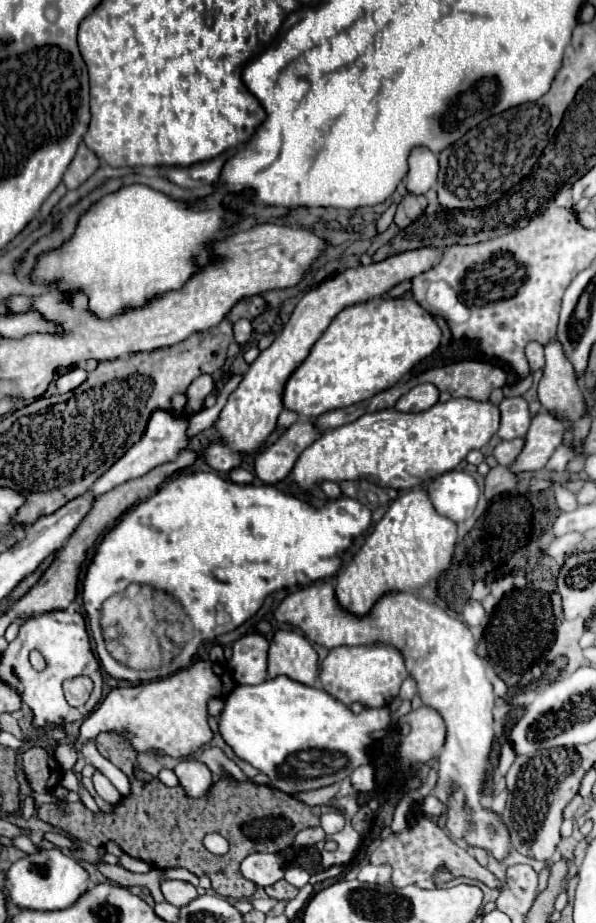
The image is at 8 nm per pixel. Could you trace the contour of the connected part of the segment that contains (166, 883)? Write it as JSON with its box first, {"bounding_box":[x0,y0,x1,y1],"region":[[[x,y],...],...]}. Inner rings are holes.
{"bounding_box":[160,879,197,907],"region":[[[173,879],[164,880],[160,884],[164,897],[169,897],[169,902],[175,907],[187,905],[191,899],[197,897],[197,889],[191,883],[185,881],[173,881]]]}

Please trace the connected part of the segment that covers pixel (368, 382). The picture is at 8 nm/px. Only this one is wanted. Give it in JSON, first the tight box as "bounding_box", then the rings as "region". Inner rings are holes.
{"bounding_box":[283,297,439,417],"region":[[[375,297],[347,307],[331,321],[311,347],[307,359],[287,379],[283,409],[303,417],[317,417],[371,399],[379,391],[397,385],[415,363],[439,347],[439,341],[439,325],[413,299]]]}

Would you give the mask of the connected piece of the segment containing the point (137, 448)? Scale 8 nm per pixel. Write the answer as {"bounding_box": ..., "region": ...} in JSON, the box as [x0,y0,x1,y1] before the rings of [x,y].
{"bounding_box":[89,411,187,497],"region":[[[155,411],[149,419],[149,425],[147,425],[147,431],[143,435],[143,439],[139,443],[135,443],[107,473],[103,473],[89,489],[89,495],[91,497],[99,497],[107,491],[111,491],[113,487],[129,481],[129,479],[139,479],[143,477],[147,471],[151,471],[153,467],[157,465],[163,465],[163,463],[169,463],[173,461],[179,451],[183,451],[187,447],[187,437],[185,437],[185,429],[187,429],[187,417],[183,415],[167,415],[167,411]]]}

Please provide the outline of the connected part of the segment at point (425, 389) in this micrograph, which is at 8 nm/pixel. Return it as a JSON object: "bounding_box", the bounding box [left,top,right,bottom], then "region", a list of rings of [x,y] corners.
{"bounding_box":[395,383,439,411],"region":[[[419,383],[409,389],[395,405],[399,411],[425,411],[439,401],[439,389],[433,383]]]}

